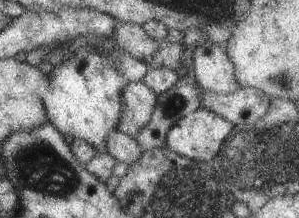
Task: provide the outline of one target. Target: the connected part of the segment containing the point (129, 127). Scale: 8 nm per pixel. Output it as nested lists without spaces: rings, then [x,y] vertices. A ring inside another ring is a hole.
[[[141,80],[125,84],[121,88],[121,115],[117,131],[135,137],[148,124],[157,94]]]

